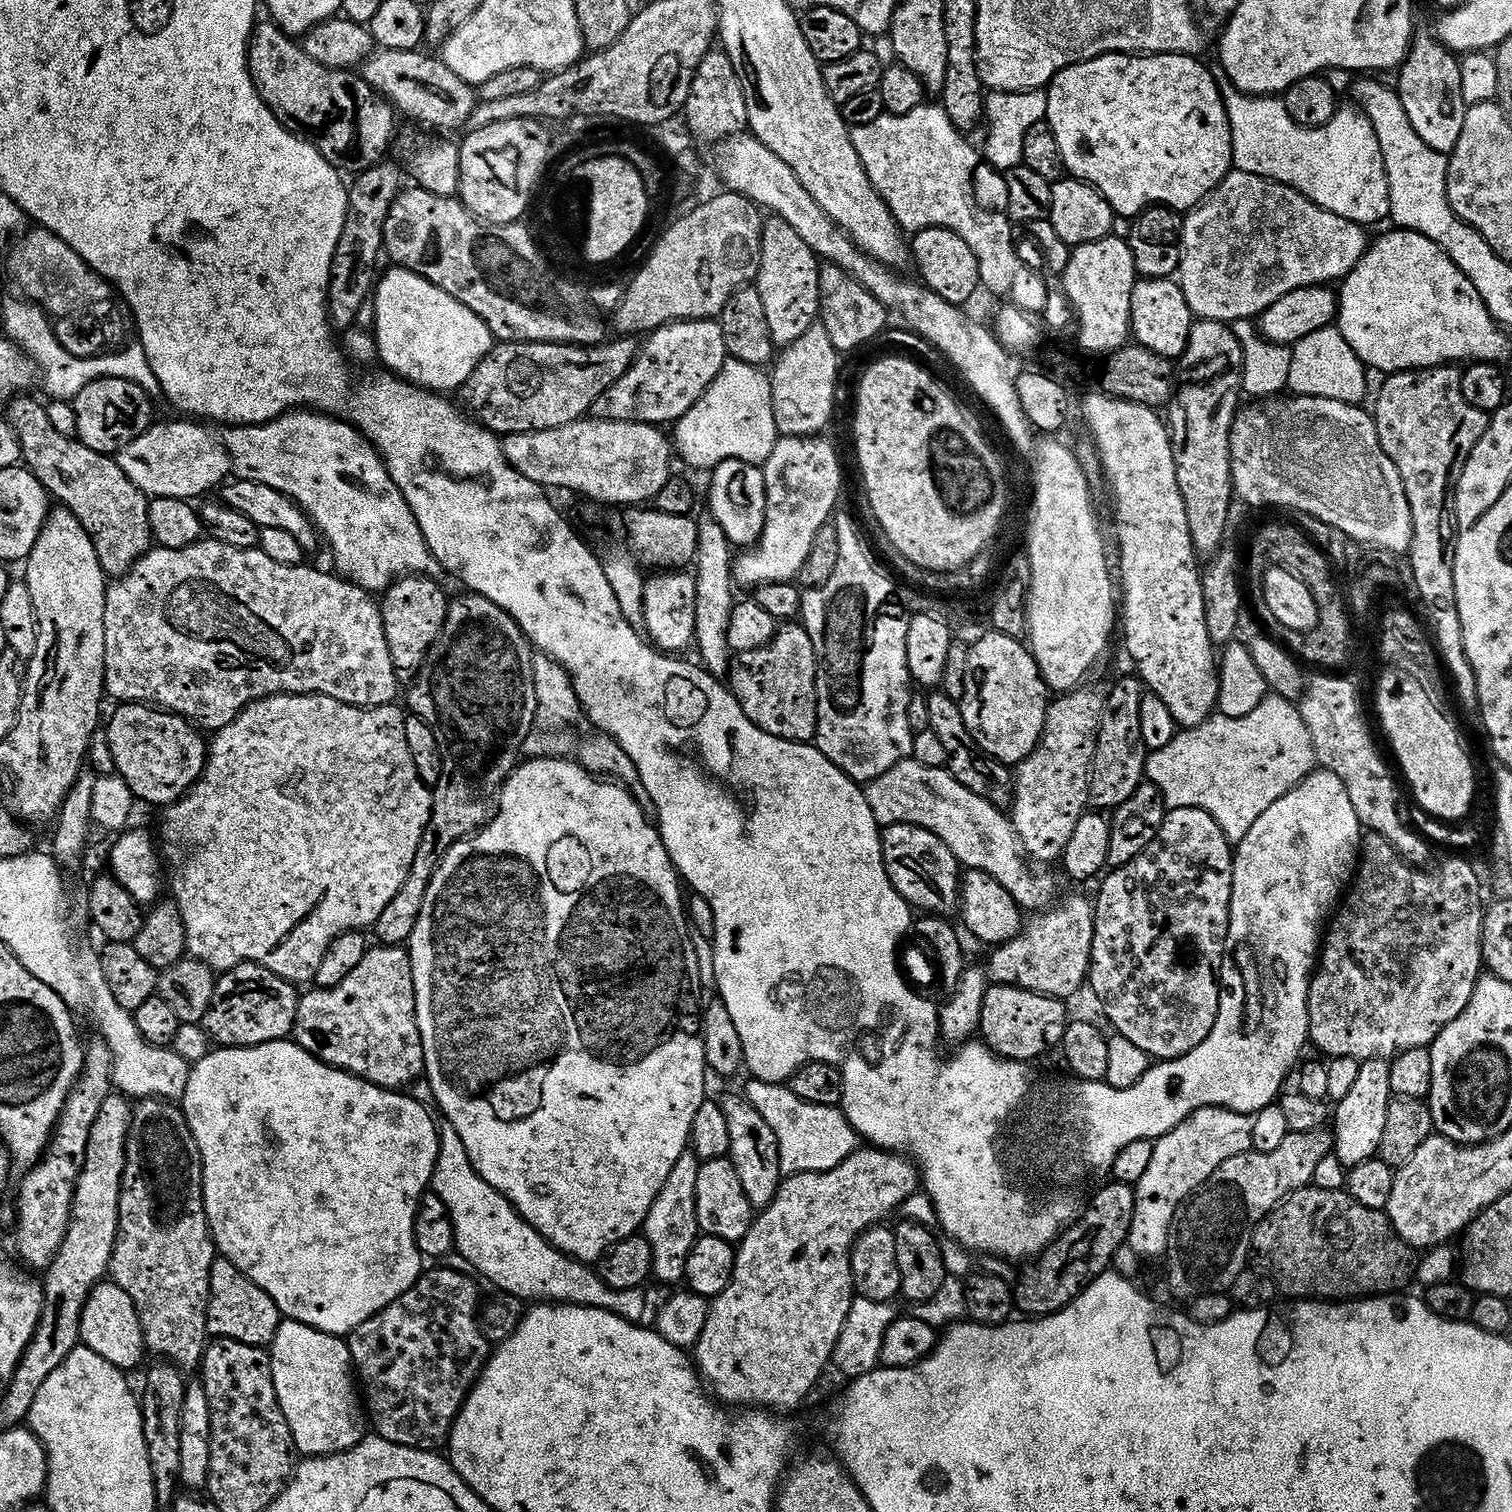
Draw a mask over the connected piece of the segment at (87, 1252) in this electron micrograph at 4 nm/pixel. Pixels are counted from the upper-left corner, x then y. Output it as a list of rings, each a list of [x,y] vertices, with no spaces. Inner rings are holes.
[[[119,1092],[109,1094],[104,1103],[102,1103],[100,1114],[98,1114],[98,1118],[96,1118],[96,1122],[92,1126],[89,1158],[85,1161],[84,1175],[78,1182],[82,1192],[76,1195],[67,1237],[59,1250],[54,1265],[54,1273],[56,1272],[56,1336],[37,1334],[30,1342],[27,1350],[24,1351],[24,1356],[20,1359],[20,1365],[17,1366],[15,1374],[7,1385],[6,1395],[4,1396],[8,1396],[5,1398],[4,1404],[8,1407],[8,1412],[12,1416],[27,1417],[28,1411],[32,1408],[34,1398],[42,1386],[42,1382],[46,1382],[46,1378],[50,1378],[50,1374],[54,1374],[69,1353],[79,1345],[81,1341],[80,1320],[84,1313],[84,1307],[88,1303],[91,1290],[109,1273],[109,1262],[120,1231],[118,1216],[120,1175],[125,1170],[125,1162],[127,1160],[127,1147],[122,1144],[120,1144],[120,1147],[117,1145],[118,1132],[114,1128],[117,1124],[126,1126],[131,1123],[132,1113],[130,1114],[129,1104],[131,1105],[129,1099],[123,1094]],[[102,1192],[109,1192],[112,1198],[101,1198]]]

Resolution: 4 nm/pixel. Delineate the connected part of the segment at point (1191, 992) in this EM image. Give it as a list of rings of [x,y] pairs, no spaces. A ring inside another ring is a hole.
[[[1186,808],[1169,811],[1154,842],[1150,842],[1134,862],[1109,871],[1103,877],[1100,900],[1104,903],[1104,913],[1099,913],[1096,941],[1092,947],[1090,988],[1112,1007],[1116,1028],[1124,1035],[1121,1037],[1145,1057],[1153,1056],[1165,1062],[1191,1057],[1206,1038],[1210,1038],[1214,1022],[1218,1022],[1222,977],[1226,972],[1224,948],[1229,947],[1228,919],[1232,913],[1232,902],[1198,900],[1214,896],[1214,892],[1210,892],[1210,888],[1214,888],[1212,880],[1206,880],[1208,886],[1202,882],[1212,866],[1208,862],[1198,862],[1194,856],[1186,858],[1188,844],[1184,836]]]

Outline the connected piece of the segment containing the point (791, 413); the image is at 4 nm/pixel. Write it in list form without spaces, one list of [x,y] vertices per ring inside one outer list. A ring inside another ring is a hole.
[[[812,325],[806,334],[802,334],[802,338],[785,347],[781,354],[780,359],[775,359],[776,366],[770,375],[771,406],[774,410],[780,410],[781,423],[828,423],[834,414],[840,354],[830,342],[823,325]]]

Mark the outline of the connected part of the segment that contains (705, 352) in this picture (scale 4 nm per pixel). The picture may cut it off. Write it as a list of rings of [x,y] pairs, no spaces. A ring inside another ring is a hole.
[[[693,318],[678,320],[665,324],[663,328],[655,329],[647,337],[648,345],[643,345],[642,355],[638,360],[638,369],[629,370],[621,380],[611,388],[606,389],[596,401],[592,403],[591,415],[597,420],[617,420],[618,422],[632,422],[634,424],[654,424],[657,426],[675,425],[692,409],[706,394],[706,390],[718,378],[724,368],[724,363],[729,360],[724,325],[716,318]]]

